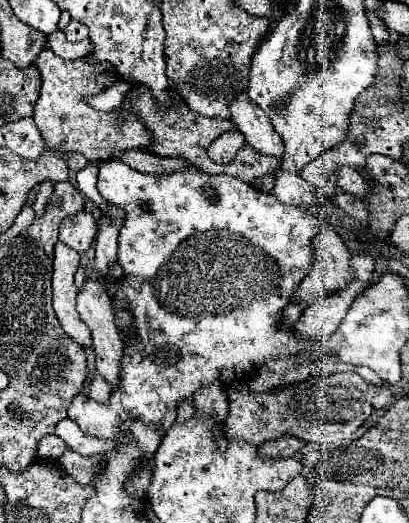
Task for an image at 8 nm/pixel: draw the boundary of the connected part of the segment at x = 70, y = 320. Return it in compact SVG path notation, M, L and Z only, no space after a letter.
M56 246L54 248L54 272L52 272L52 300L54 300L54 312L64 328L64 332L76 340L82 348L92 346L90 330L82 320L78 320L76 312L76 294L78 288L74 286L74 272L80 266L80 254L74 252L68 246Z

